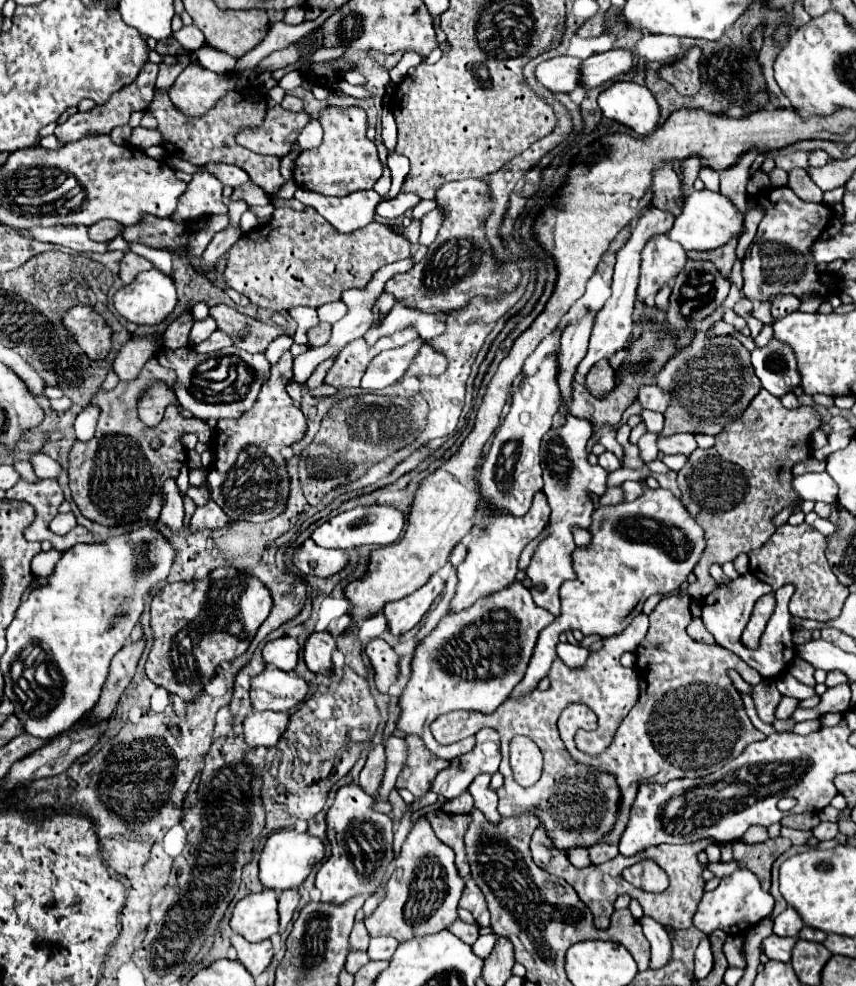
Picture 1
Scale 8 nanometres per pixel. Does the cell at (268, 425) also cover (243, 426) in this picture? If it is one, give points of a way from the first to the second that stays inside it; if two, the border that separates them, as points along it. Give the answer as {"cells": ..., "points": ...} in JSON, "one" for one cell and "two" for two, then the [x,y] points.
{"cells":"one","points":[[259,438]]}

